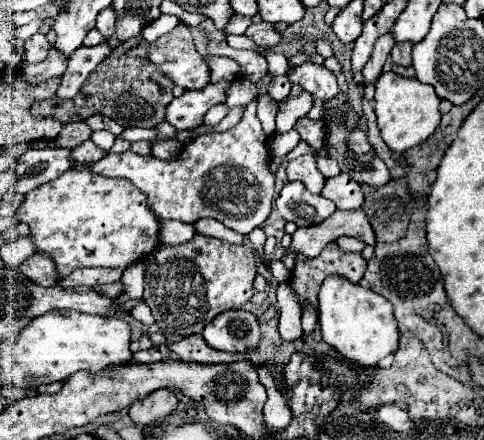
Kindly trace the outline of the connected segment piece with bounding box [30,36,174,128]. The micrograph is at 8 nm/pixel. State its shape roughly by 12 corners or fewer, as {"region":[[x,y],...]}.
{"region":[[140,36],[122,42],[76,98],[36,100],[62,124],[102,114],[124,128],[164,122],[174,84]]}

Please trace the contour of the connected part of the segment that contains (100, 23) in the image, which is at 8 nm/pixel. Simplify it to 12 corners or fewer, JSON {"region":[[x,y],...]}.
{"region":[[106,8],[98,14],[96,30],[110,38],[114,36],[116,12]]}

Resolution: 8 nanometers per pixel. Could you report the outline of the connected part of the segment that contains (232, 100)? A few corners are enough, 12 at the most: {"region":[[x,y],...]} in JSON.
{"region":[[236,78],[228,90],[228,106],[248,106],[256,86]]}

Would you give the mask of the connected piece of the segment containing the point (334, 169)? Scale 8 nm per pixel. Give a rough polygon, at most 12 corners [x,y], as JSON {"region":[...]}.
{"region":[[316,158],[318,170],[326,178],[338,176],[334,158]]}

